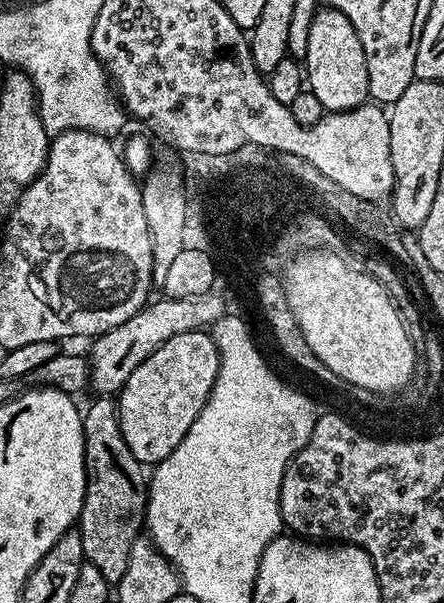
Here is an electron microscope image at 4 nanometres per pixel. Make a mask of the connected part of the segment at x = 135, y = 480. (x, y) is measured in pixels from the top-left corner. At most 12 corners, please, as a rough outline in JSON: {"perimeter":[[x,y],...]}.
{"perimeter":[[117,405],[81,416],[85,562],[115,585],[149,500]]}

